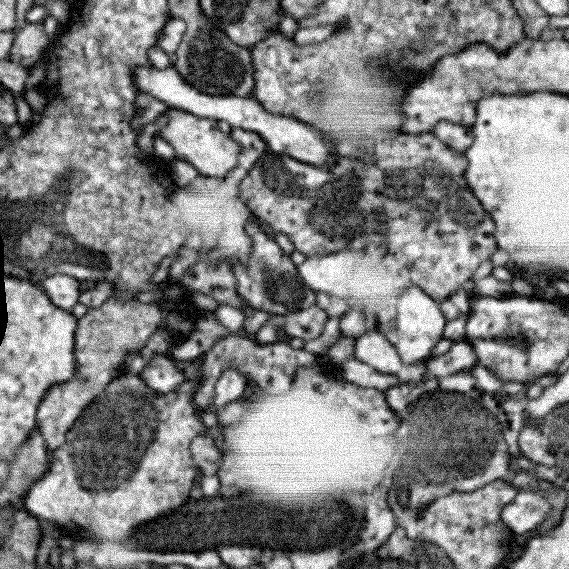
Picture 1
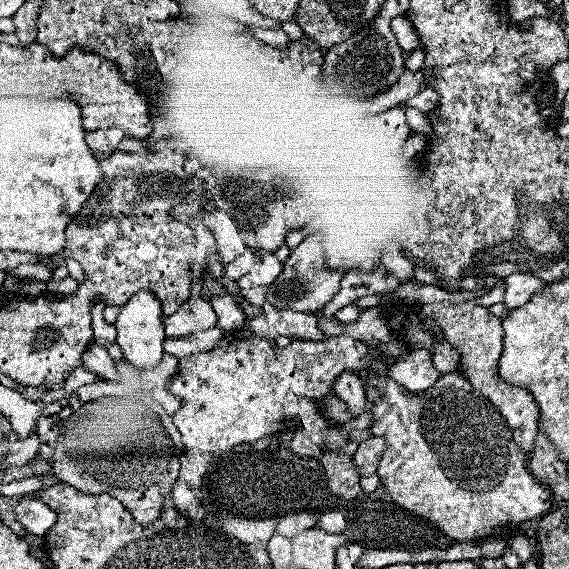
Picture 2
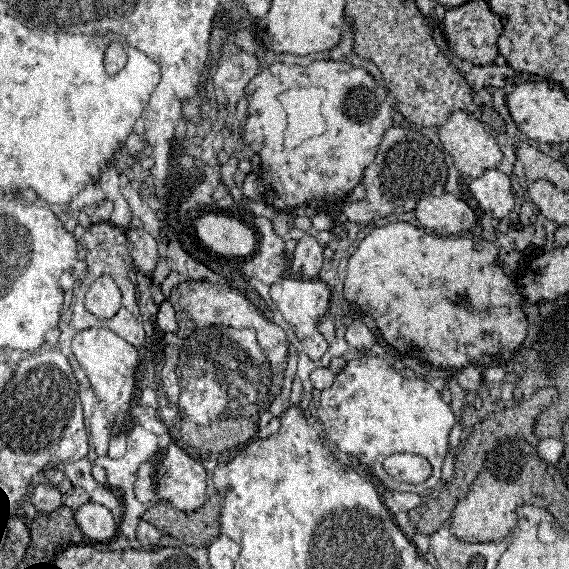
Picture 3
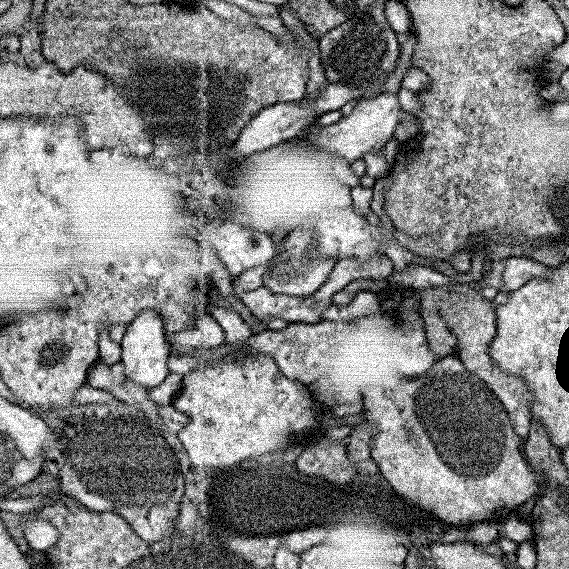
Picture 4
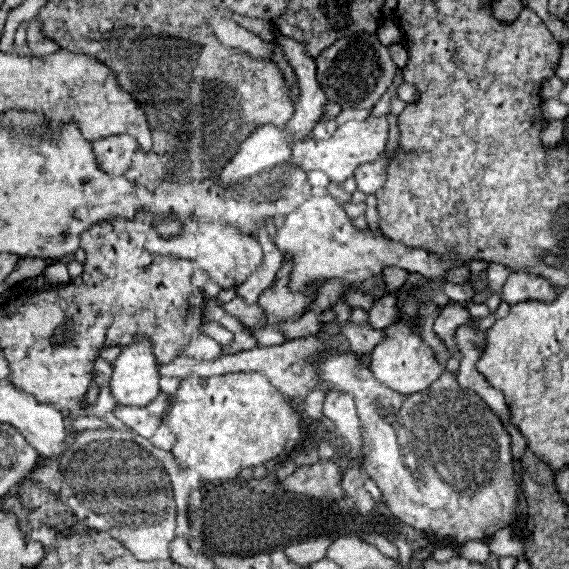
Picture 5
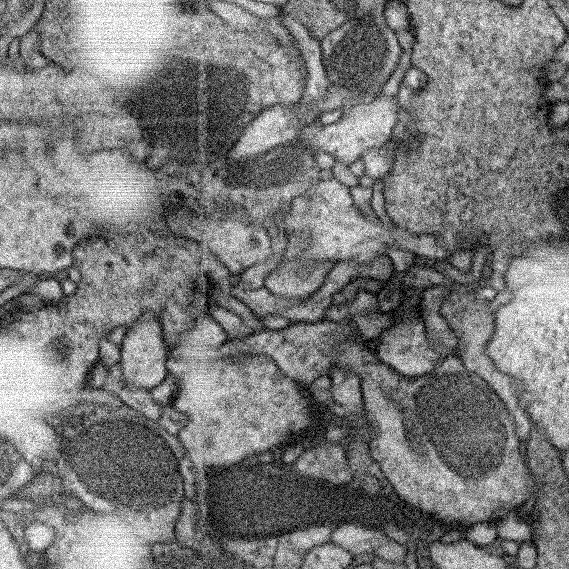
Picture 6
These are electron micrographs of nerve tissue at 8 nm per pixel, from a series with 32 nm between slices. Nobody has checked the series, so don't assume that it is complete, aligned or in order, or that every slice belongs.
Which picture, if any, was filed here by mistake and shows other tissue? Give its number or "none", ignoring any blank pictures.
3

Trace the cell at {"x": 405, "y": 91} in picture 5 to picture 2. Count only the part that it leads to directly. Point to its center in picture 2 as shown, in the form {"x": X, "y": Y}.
{"x": 427, "y": 101}

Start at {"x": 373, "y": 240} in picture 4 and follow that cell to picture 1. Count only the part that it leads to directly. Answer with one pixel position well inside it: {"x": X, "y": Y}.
{"x": 233, "y": 243}

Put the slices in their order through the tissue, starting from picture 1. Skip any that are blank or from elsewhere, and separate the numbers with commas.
1, 2, 4, 6, 5

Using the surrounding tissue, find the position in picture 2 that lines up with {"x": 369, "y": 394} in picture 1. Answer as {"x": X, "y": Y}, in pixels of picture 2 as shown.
{"x": 196, "y": 360}

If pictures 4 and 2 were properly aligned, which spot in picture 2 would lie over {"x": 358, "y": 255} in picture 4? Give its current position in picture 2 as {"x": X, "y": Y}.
{"x": 364, "y": 271}

